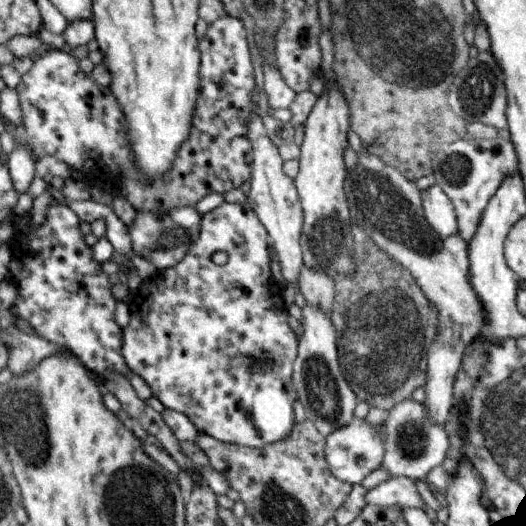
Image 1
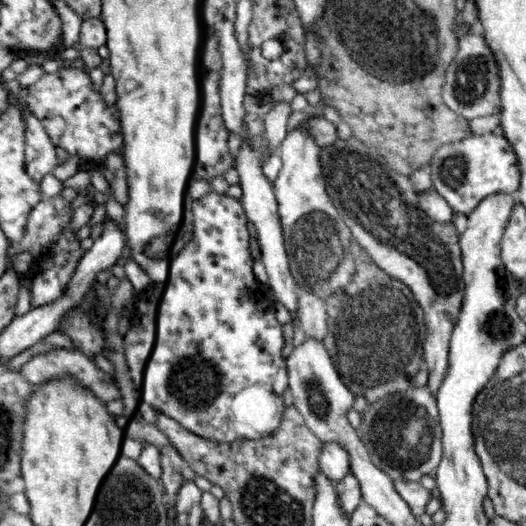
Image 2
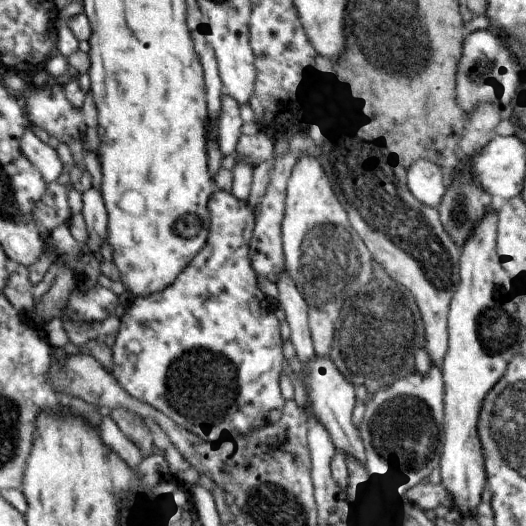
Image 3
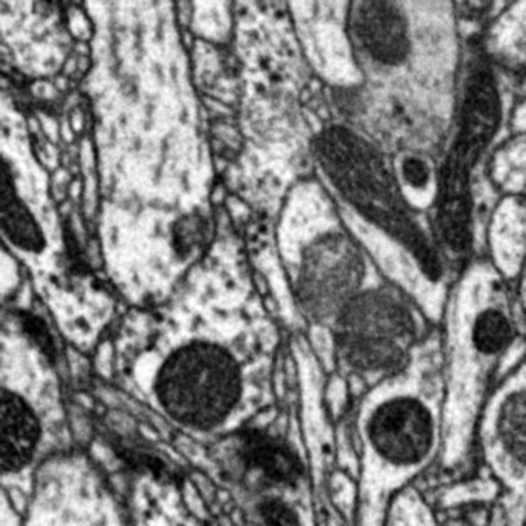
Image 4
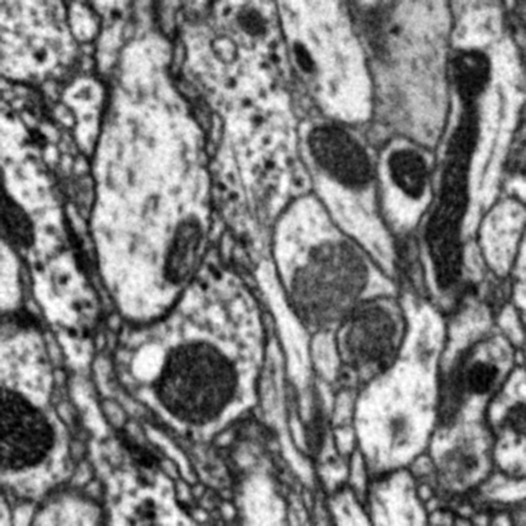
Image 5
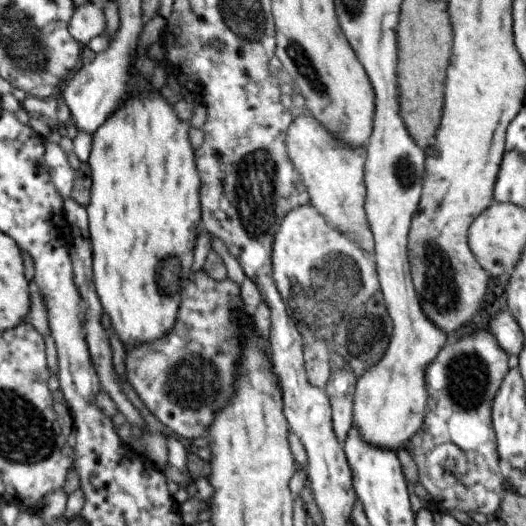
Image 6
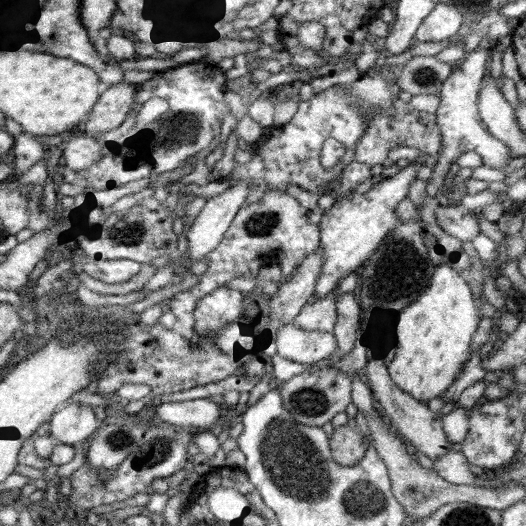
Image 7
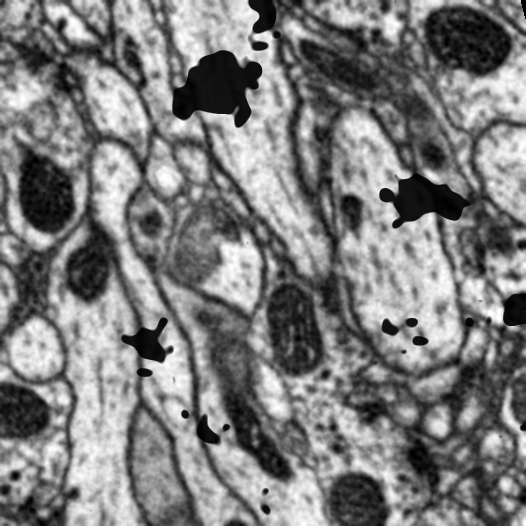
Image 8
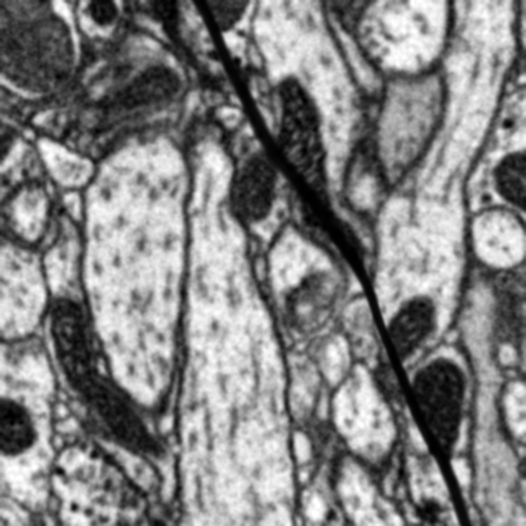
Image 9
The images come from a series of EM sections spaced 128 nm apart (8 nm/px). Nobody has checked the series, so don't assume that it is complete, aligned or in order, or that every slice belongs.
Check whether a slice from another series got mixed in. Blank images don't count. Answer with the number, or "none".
7

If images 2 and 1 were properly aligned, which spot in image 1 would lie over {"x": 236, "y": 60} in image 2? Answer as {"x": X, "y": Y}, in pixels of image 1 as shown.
{"x": 252, "y": 64}

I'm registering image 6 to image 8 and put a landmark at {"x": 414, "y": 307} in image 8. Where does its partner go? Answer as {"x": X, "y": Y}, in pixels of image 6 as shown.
{"x": 129, "y": 181}

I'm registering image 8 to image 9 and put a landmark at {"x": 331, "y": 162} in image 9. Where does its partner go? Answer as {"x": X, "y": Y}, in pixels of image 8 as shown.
{"x": 210, "y": 390}

